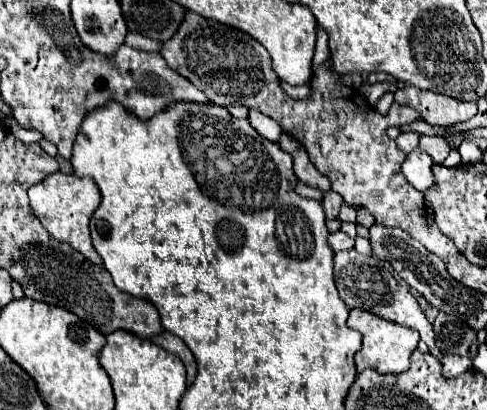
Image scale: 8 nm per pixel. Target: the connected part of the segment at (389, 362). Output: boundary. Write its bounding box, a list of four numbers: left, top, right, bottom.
[347,308,419,374]

